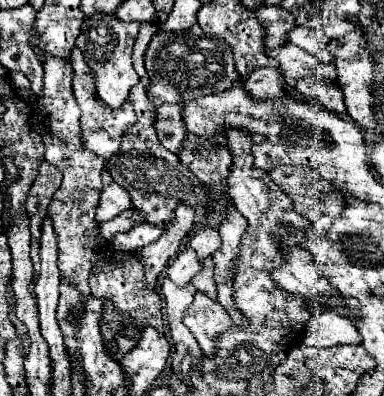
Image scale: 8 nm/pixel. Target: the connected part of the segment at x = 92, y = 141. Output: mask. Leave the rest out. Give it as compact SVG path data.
M79 48L71 50L69 60L71 60L71 66L73 66L73 92L75 92L77 104L83 112L81 114L81 140L93 154L109 160L119 150L123 130L127 130L135 122L135 112L133 112L129 102L125 102L119 110L109 110L95 98L95 80L91 80L91 72L87 72L87 64L83 62L83 56L81 56Z

